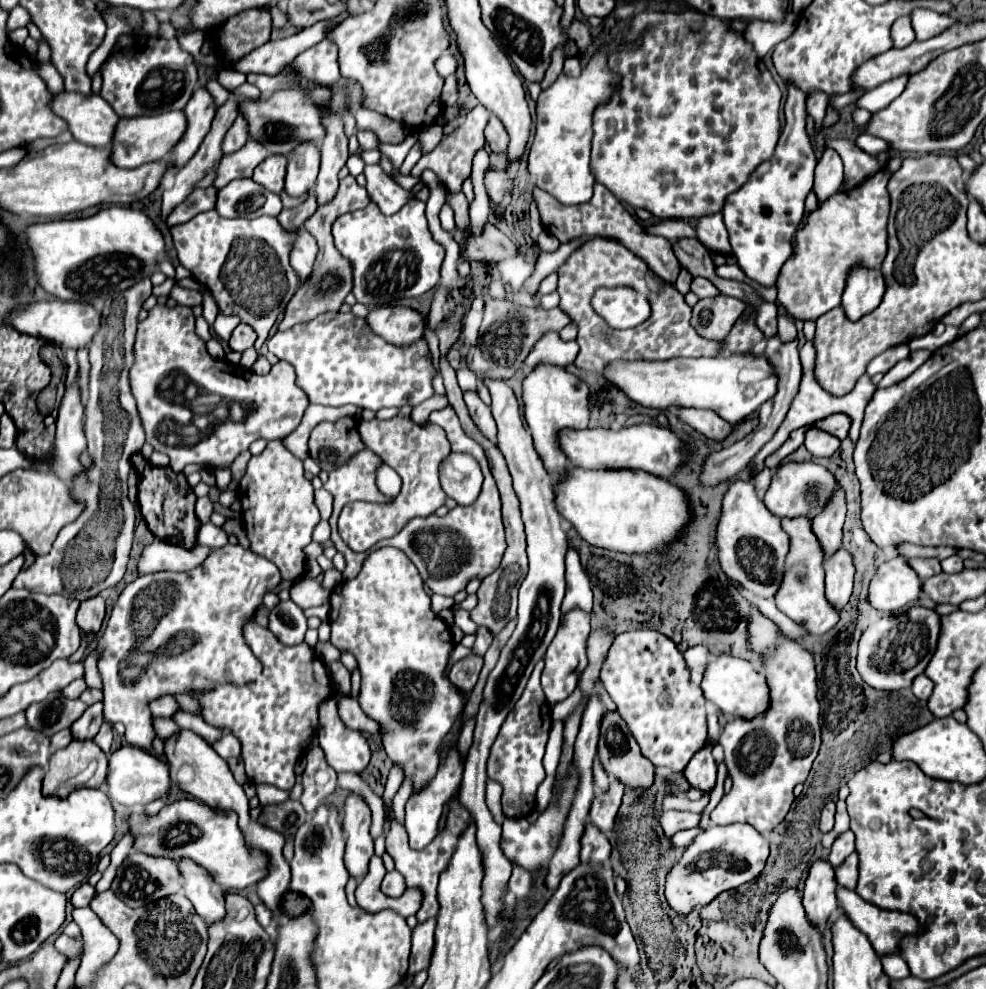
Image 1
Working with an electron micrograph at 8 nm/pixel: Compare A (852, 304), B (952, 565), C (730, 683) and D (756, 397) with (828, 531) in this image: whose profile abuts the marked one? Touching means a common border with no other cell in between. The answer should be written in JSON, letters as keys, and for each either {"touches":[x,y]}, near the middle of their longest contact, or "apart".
{"A":"apart","B":"apart","C":"apart","D":"apart"}

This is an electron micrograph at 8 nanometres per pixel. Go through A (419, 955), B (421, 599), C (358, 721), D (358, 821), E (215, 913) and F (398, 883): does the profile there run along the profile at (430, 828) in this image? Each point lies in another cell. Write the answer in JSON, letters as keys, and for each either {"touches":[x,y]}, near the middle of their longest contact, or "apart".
{"A":"apart","B":{"touches":[429,781]},"C":"apart","D":"apart","E":"apart","F":"apart"}

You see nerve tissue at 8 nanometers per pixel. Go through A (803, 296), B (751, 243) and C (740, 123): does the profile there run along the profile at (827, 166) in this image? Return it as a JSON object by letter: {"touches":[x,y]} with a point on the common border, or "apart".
{"A":{"touches":[828,198]},"B":{"touches":[813,175]},"C":"apart"}

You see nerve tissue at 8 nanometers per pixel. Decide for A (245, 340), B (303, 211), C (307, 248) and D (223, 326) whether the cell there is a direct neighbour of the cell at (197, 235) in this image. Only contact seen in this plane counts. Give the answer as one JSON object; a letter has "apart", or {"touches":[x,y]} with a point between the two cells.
{"A":{"touches":[252,329]},"B":{"touches":[283,227]},"C":{"touches":[290,262]},"D":{"touches":[231,314]}}

